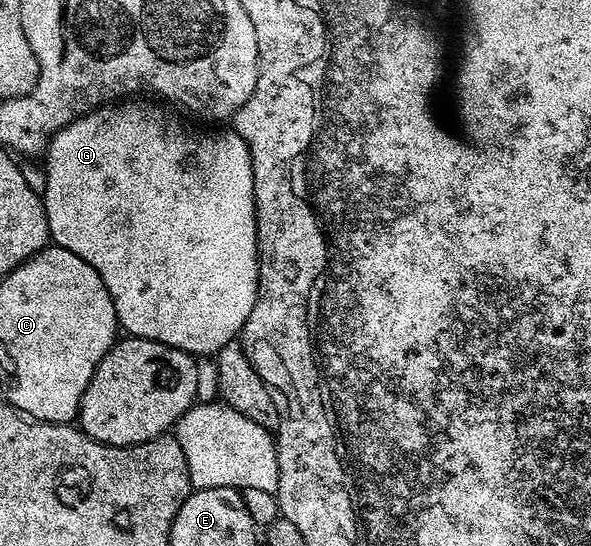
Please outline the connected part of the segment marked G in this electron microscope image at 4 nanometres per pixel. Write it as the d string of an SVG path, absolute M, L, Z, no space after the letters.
M118 100L113 104L99 106L96 110L90 110L88 113L79 116L75 122L69 122L64 128L60 128L60 132L56 132L50 137L50 142L46 146L46 153L44 155L44 161L46 161L46 187L41 187L40 190L42 207L46 210L46 219L48 220L48 228L50 229L49 241L68 252L76 252L76 256L80 256L80 260L84 260L84 264L92 264L92 268L96 268L100 280L104 280L104 288L108 288L108 296L112 296L112 300L114 301L119 327L129 337L156 340L160 344L168 344L172 348L195 356L201 356L201 354L210 354L209 356L217 355L218 350L224 348L224 344L235 341L241 335L242 330L246 327L248 316L258 299L258 216L254 212L254 177L252 176L252 160L248 152L248 144L244 144L242 137L239 134L235 134L233 129L230 128L218 130L215 134L209 134L206 130L193 130L192 127L185 126L172 111L165 110L161 106L161 104L163 105L161 101L158 101L159 103L130 101L134 100Z

